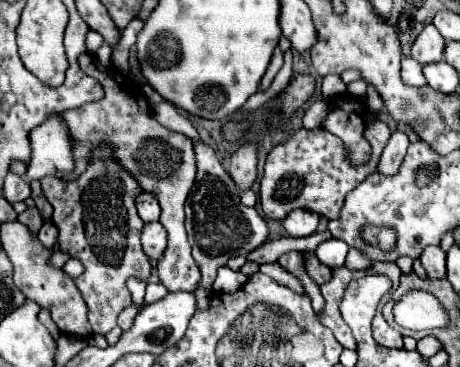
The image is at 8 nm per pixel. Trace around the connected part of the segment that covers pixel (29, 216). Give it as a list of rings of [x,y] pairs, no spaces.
[[[27,208],[23,214],[19,214],[19,222],[23,222],[23,224],[31,226],[31,232],[33,232],[33,234],[37,234],[39,226],[43,224],[41,214],[39,214],[39,210],[37,210],[37,208]]]

